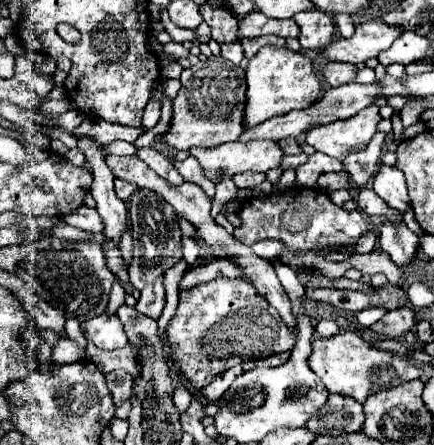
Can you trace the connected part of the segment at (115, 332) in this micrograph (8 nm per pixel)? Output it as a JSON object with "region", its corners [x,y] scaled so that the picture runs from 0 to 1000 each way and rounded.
{"region":[[[230,706],[194,724],[194,751],[235,787],[267,787],[295,773],[281,724],[272,719],[272,710],[253,710],[253,706]]]}

